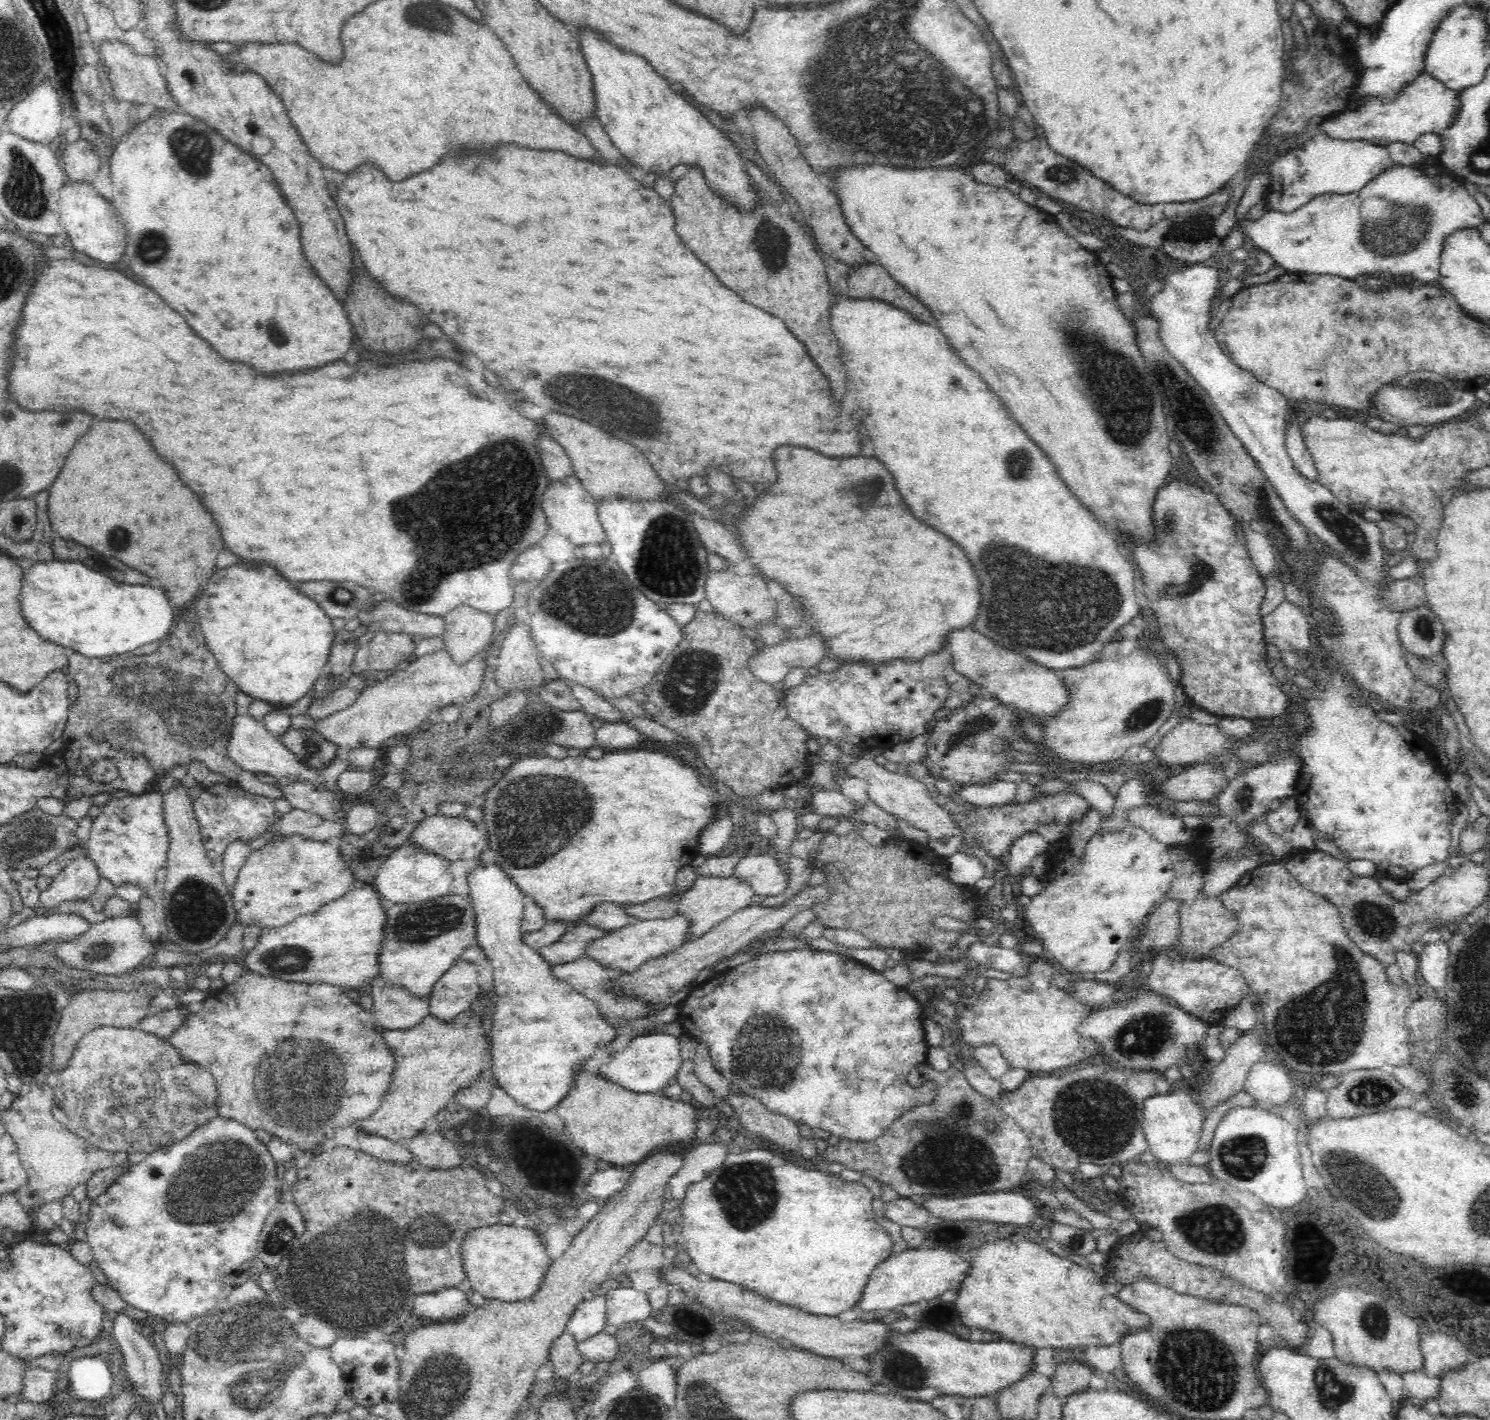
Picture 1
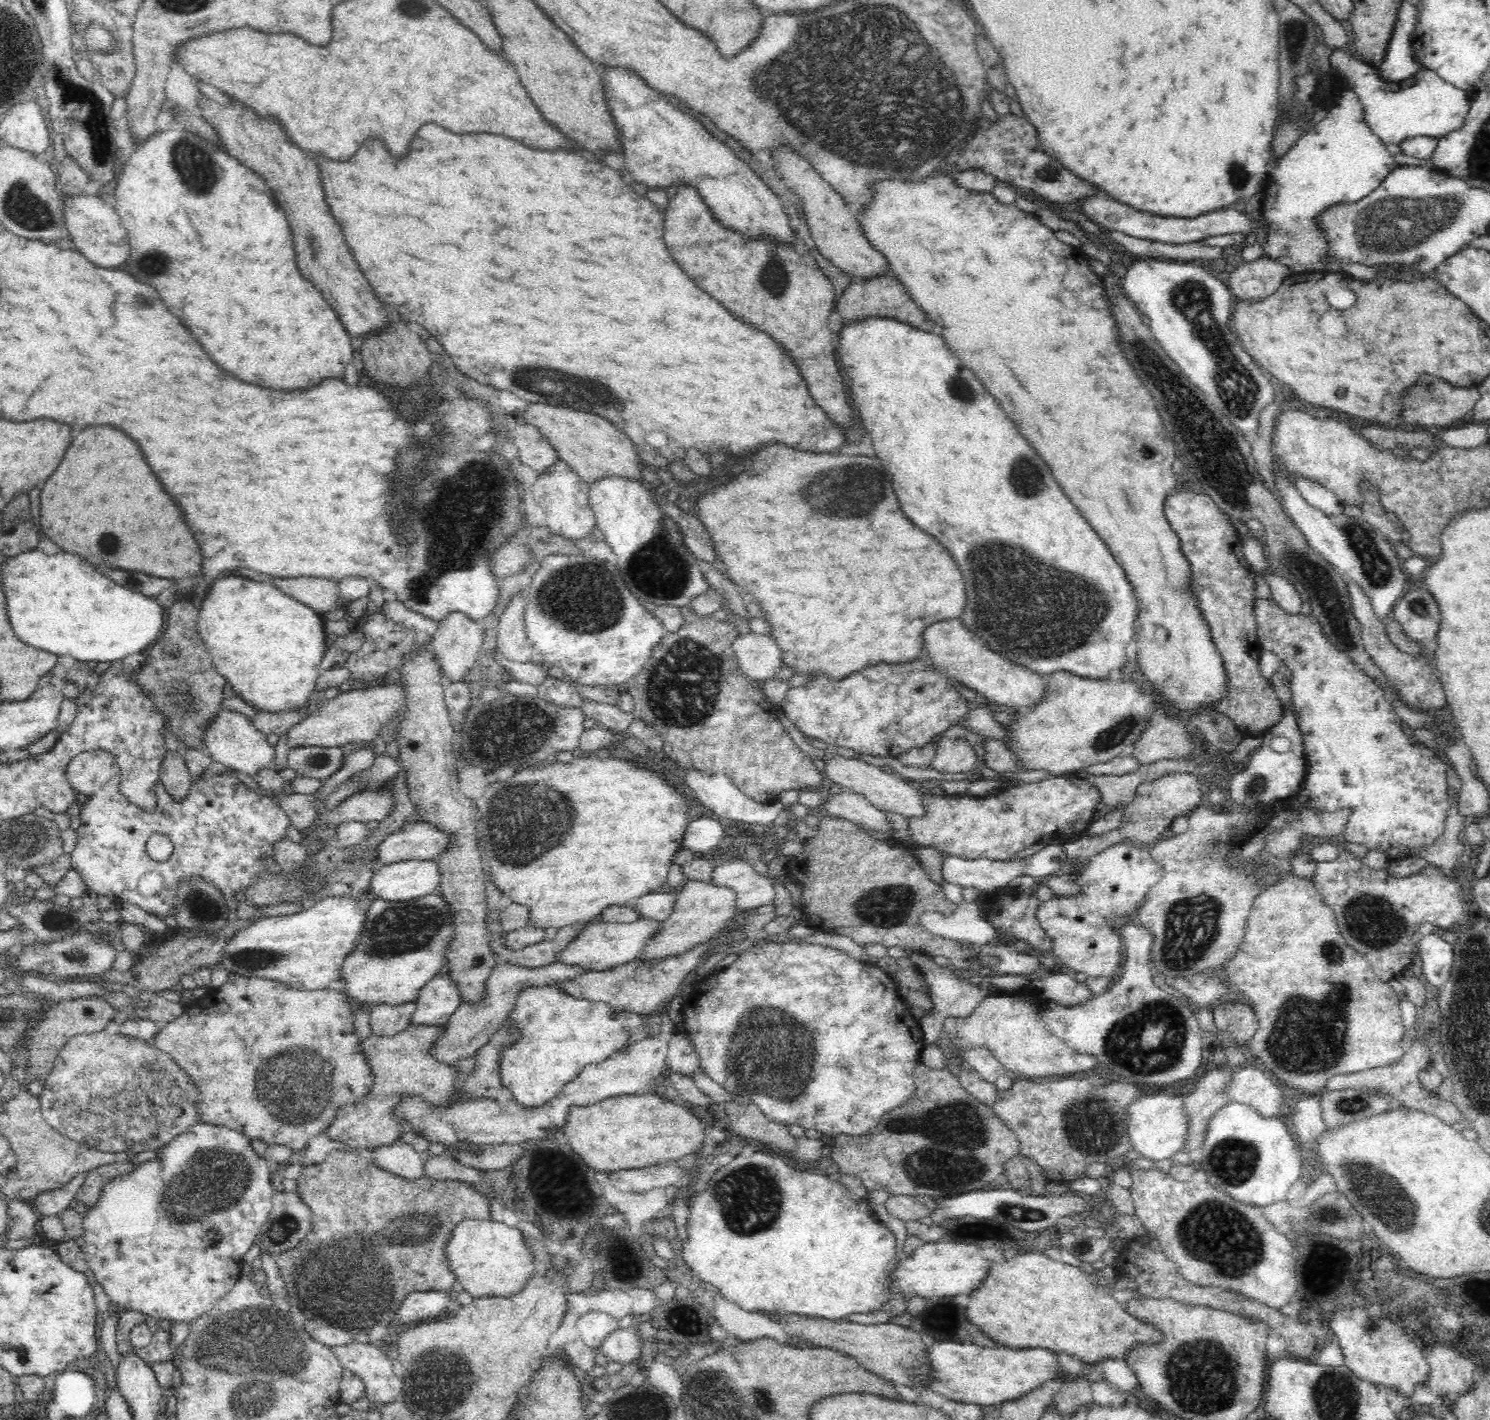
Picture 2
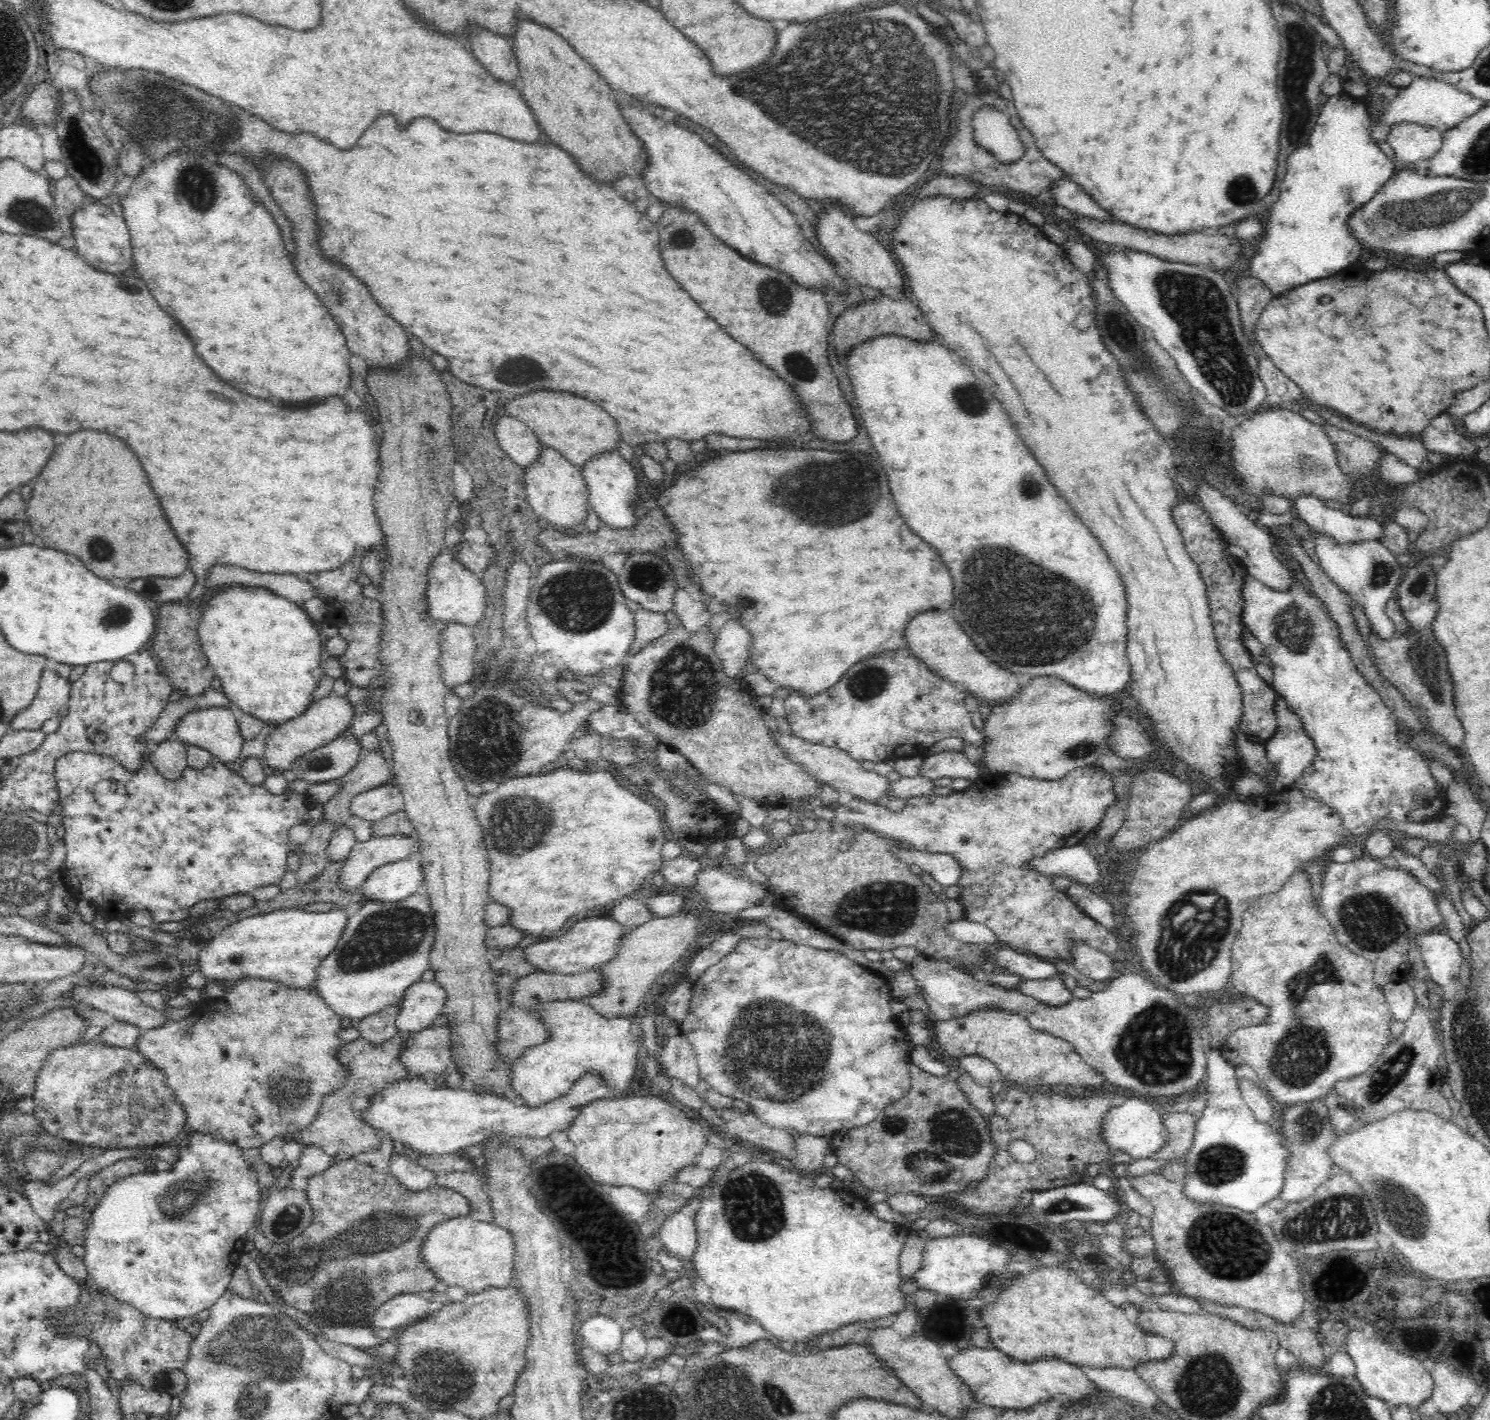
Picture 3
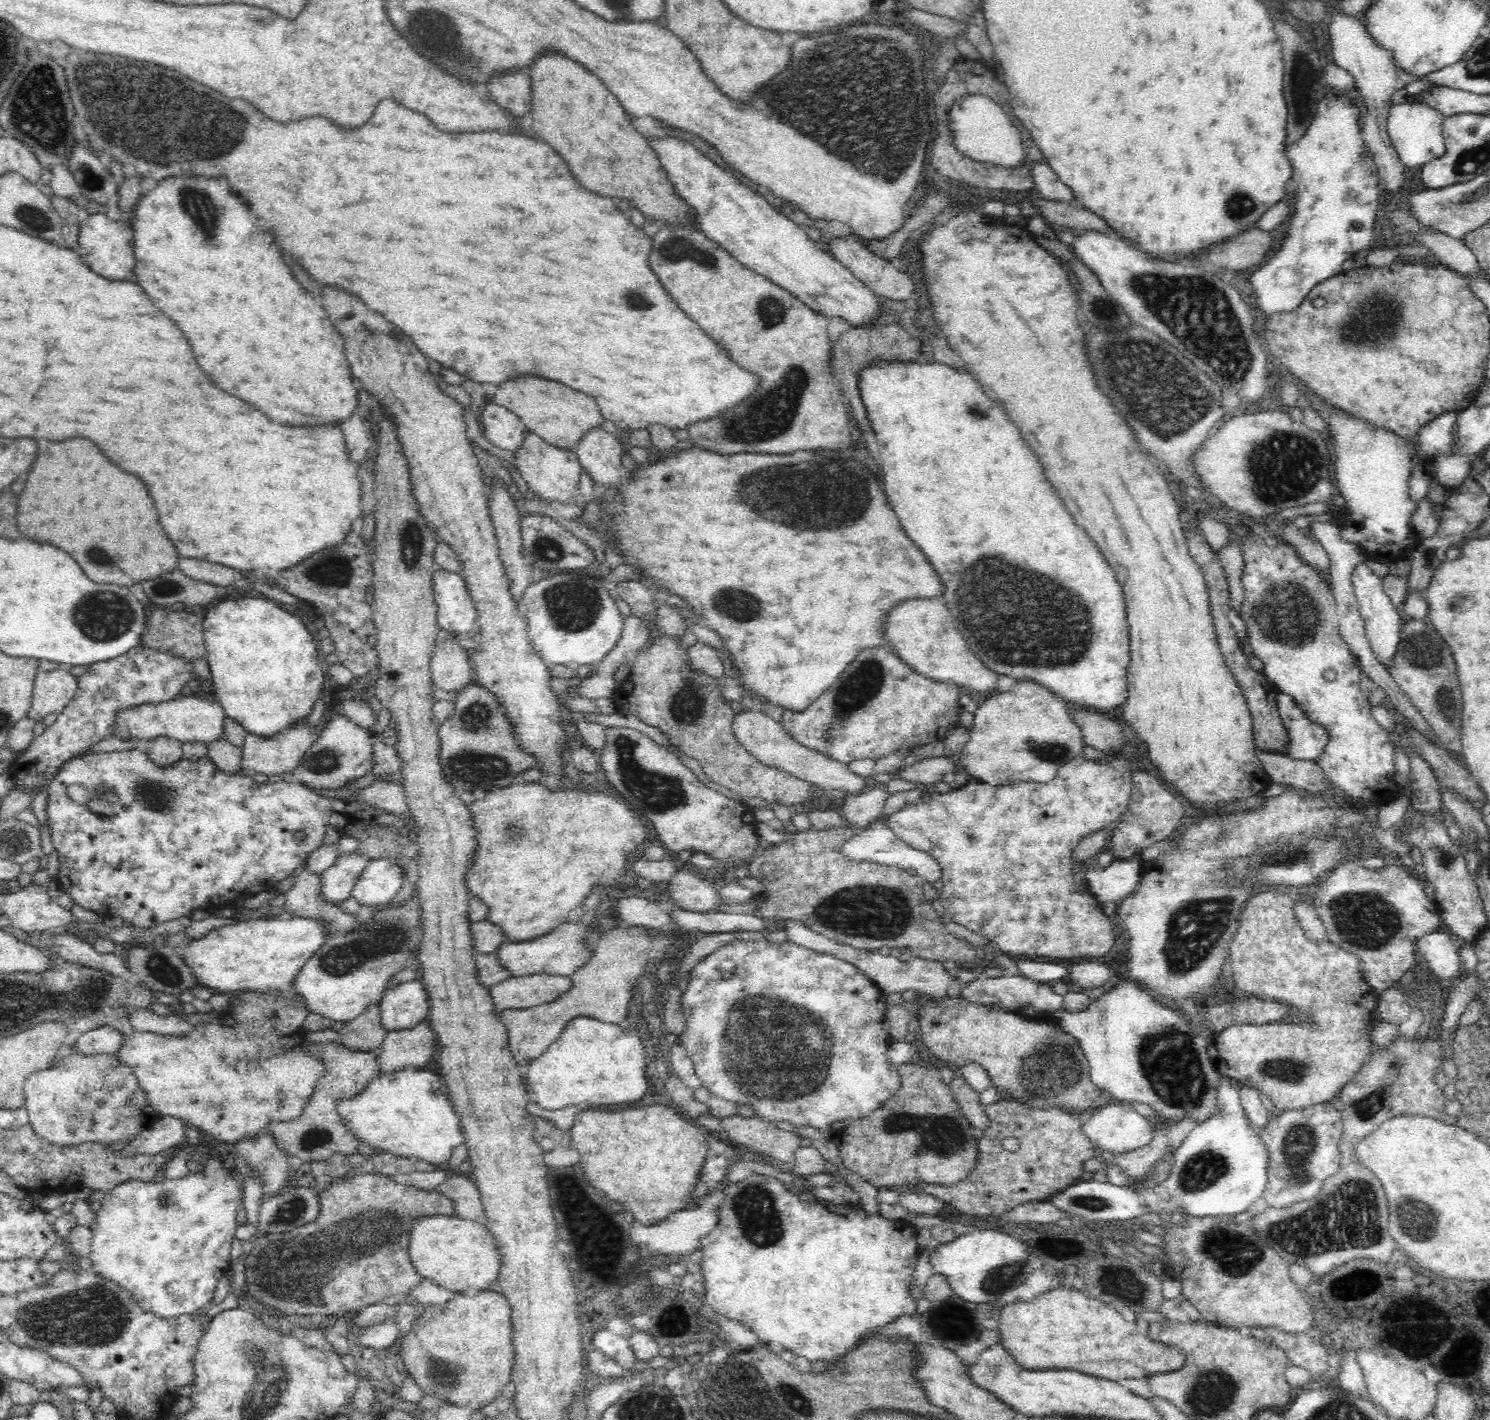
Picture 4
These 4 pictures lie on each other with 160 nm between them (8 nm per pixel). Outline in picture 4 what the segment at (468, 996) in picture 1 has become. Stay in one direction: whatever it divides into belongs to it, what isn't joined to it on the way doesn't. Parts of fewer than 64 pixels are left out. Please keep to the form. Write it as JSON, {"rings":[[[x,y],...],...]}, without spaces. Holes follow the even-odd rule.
{"rings":[[[419,979],[390,988],[378,1005],[380,1021],[387,1031],[414,1028],[421,1020],[428,1019],[431,1007],[429,993]]]}

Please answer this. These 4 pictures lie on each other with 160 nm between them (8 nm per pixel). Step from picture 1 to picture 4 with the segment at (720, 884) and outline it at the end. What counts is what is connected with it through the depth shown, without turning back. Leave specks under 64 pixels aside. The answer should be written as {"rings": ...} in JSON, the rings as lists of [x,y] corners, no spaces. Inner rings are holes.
{"rings":[[[614,927],[598,936],[594,942],[592,958],[574,974],[570,991],[553,1002],[531,1006],[527,1009],[506,1009],[499,1018],[507,1028],[508,1046],[518,1066],[525,1069],[528,1063],[542,1056],[546,1049],[560,1038],[562,1031],[576,1017],[586,1016],[610,1024],[626,1020],[632,1000],[632,989],[640,982],[640,976],[653,976],[655,968],[662,964],[666,954],[674,949],[675,940],[670,934],[634,928]]]}

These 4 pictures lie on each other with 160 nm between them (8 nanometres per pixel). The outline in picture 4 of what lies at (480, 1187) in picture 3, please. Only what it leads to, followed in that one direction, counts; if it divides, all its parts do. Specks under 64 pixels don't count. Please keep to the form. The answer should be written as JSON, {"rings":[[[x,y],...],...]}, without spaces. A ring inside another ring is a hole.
{"rings":[[[450,1172],[448,1178],[435,1190],[454,1201],[454,1216],[482,1224],[487,1222],[478,1186],[468,1176]]]}

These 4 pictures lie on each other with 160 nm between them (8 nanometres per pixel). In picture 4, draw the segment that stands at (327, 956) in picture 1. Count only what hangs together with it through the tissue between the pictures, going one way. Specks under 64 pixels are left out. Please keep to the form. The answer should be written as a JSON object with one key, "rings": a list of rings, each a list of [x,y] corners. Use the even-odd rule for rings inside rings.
{"rings":[[[251,915],[245,921],[222,926],[208,932],[199,939],[192,939],[183,950],[186,964],[192,969],[192,974],[201,986],[212,989],[215,993],[236,995],[241,992],[286,992],[293,988],[294,978],[302,970],[302,966],[320,950],[328,937],[327,922],[312,918],[281,917],[280,919],[252,919]]]}

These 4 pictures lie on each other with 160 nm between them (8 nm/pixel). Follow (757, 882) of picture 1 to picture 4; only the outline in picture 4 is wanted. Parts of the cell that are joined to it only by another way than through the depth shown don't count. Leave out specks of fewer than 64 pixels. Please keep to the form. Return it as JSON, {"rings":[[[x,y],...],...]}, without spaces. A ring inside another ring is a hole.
{"rings":[[[689,868],[676,873],[663,893],[669,897],[668,905],[678,905],[692,912],[708,912],[722,903],[719,891],[715,883],[700,878]]]}

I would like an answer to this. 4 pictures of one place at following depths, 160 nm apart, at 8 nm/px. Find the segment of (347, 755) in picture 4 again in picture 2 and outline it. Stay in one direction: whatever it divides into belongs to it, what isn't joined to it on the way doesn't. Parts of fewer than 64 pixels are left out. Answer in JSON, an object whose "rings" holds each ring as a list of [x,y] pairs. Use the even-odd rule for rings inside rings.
{"rings":[[[301,746],[289,750],[287,765],[302,777],[328,778],[343,763],[342,747]]]}

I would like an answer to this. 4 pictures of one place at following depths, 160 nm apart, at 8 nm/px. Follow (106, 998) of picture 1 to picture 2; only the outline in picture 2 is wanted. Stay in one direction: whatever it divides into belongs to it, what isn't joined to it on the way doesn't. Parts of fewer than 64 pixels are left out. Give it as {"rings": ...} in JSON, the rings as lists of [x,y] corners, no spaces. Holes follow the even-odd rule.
{"rings":[[[78,998],[76,1000],[66,1000],[53,1002],[50,1010],[43,1015],[38,1022],[38,1028],[32,1030],[30,1038],[26,1040],[26,1045],[30,1049],[30,1058],[26,1058],[26,1069],[28,1069],[28,1081],[38,1079],[44,1081],[54,1068],[54,1060],[60,1054],[63,1046],[70,1038],[79,1034],[95,1033],[104,1031],[112,1022],[116,1009],[107,1004],[103,998]]]}

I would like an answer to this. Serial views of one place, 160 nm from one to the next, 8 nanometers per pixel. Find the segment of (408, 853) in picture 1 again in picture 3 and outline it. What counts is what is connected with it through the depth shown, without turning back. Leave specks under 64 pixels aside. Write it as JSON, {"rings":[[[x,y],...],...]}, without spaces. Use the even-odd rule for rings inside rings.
{"rings":[[[419,858],[398,860],[380,866],[363,885],[364,902],[398,902],[418,893],[424,887],[423,869]]]}

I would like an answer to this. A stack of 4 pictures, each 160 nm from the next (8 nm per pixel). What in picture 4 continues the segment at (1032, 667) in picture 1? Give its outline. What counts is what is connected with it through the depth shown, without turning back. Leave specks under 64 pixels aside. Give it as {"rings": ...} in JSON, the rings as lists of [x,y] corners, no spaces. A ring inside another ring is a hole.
{"rings":[[[944,598],[908,600],[896,606],[886,620],[886,638],[898,657],[922,676],[940,682],[952,682],[967,691],[996,689],[998,673],[986,667],[969,649],[967,641],[958,632]]]}

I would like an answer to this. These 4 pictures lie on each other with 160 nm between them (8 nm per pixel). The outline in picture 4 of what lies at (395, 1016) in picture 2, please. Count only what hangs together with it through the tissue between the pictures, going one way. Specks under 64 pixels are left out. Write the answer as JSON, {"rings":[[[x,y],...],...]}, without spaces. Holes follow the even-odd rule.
{"rings":[[[378,1004],[370,1005],[360,1016],[353,1018],[343,1026],[342,1029],[338,1030],[340,1038],[336,1042],[348,1047],[353,1051],[378,1051],[386,1038],[387,1030],[382,1021],[380,1021],[380,1007]]]}

